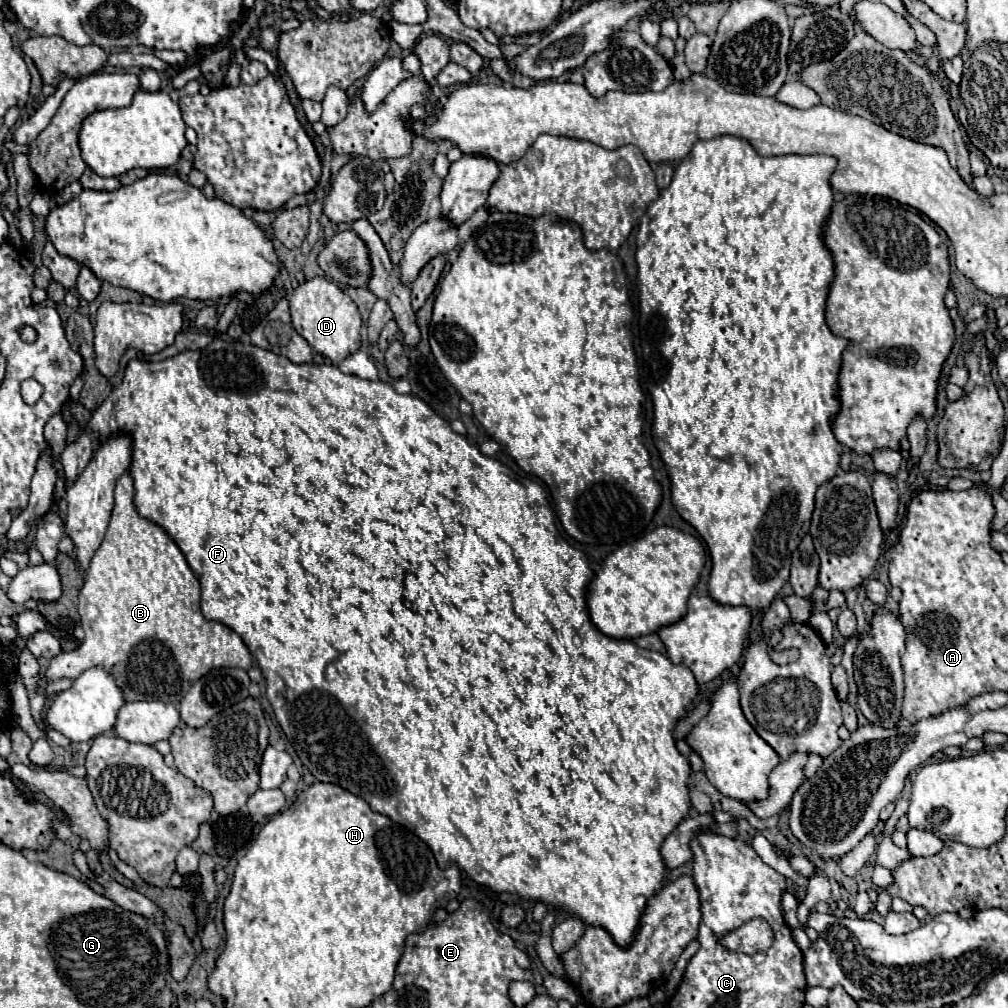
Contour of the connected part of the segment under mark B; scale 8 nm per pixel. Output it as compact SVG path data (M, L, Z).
M123 473L115 487L115 507L111 515L109 529L101 547L95 551L91 565L85 575L85 583L79 591L79 615L85 629L85 639L77 651L61 653L49 663L45 677L57 681L63 677L77 679L83 671L91 667L107 669L119 687L123 689L127 701L171 701L179 705L187 689L205 673L217 667L241 667L249 669L253 657L241 637L219 621L207 621L199 609L201 589L193 575L187 559L175 541L151 519L137 513L133 503L133 479Z

